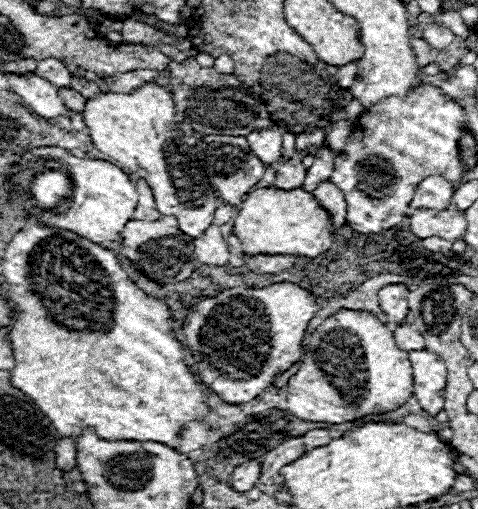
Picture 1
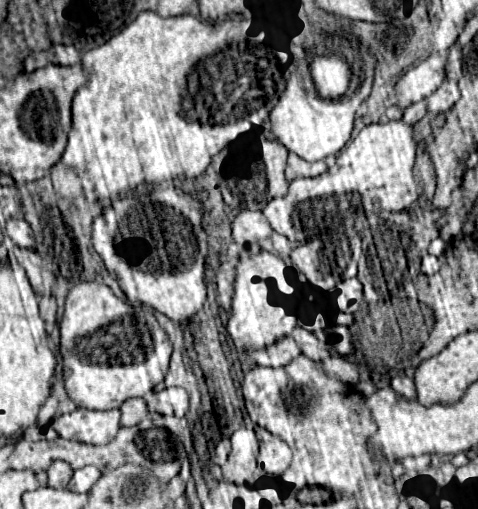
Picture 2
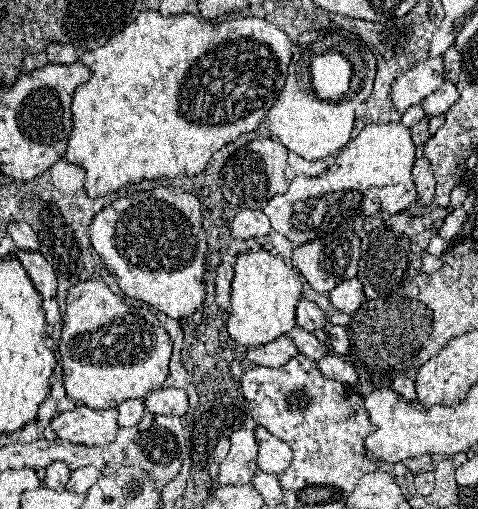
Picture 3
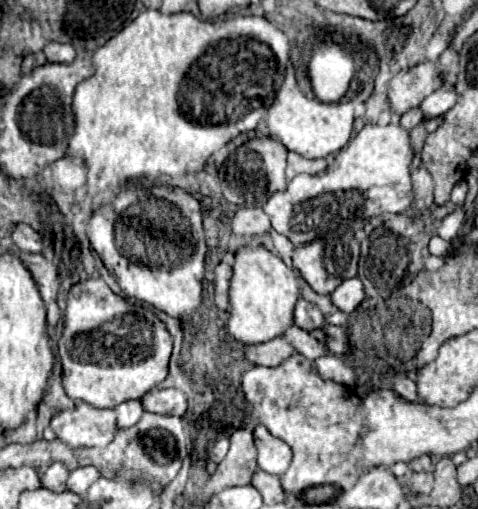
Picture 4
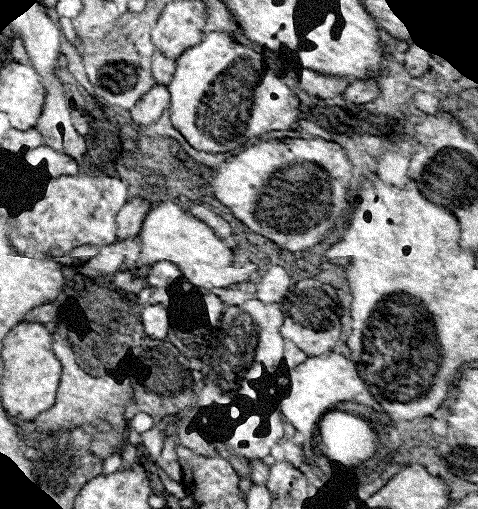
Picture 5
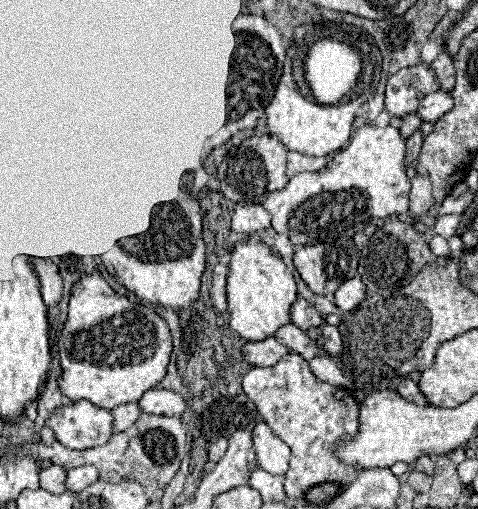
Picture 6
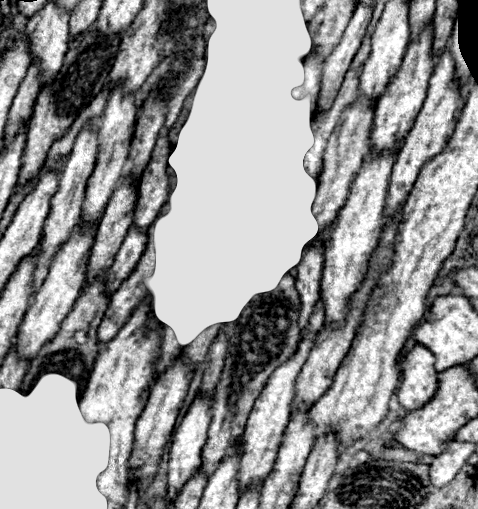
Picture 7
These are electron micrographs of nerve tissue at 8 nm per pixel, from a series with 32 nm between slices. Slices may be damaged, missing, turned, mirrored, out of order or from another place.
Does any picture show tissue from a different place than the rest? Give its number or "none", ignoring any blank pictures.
7

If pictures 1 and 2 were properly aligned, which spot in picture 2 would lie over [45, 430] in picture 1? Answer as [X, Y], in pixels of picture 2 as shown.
[91, 39]

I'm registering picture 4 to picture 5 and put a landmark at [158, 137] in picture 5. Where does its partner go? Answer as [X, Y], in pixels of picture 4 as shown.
[185, 378]

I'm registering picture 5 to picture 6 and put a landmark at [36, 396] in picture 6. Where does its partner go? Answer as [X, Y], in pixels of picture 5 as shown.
[231, 6]

